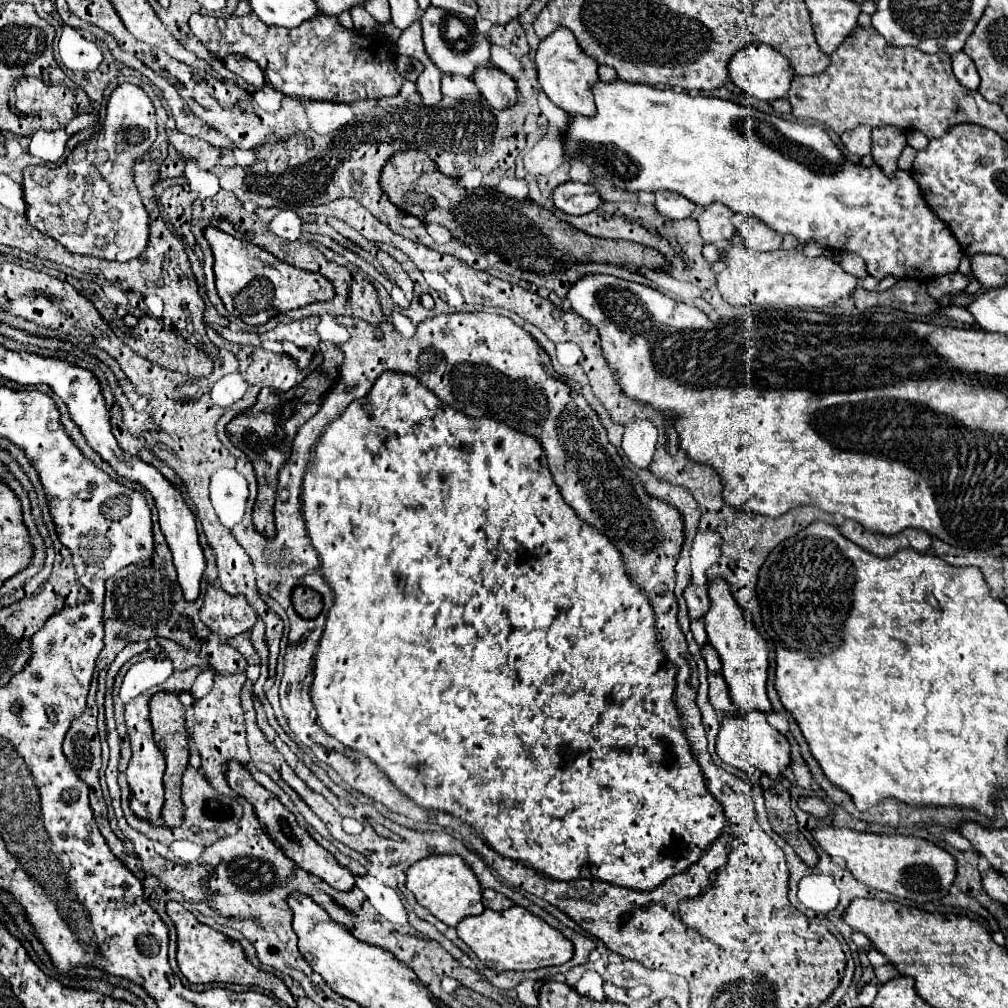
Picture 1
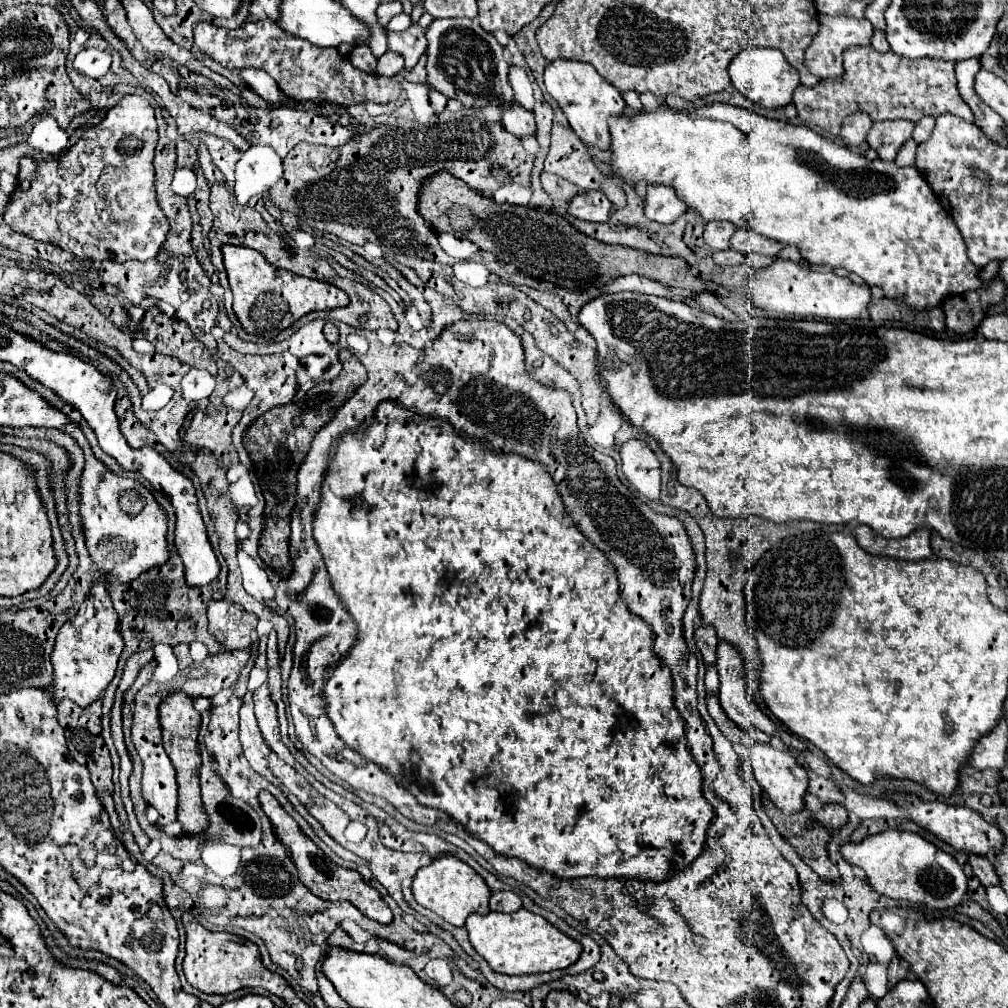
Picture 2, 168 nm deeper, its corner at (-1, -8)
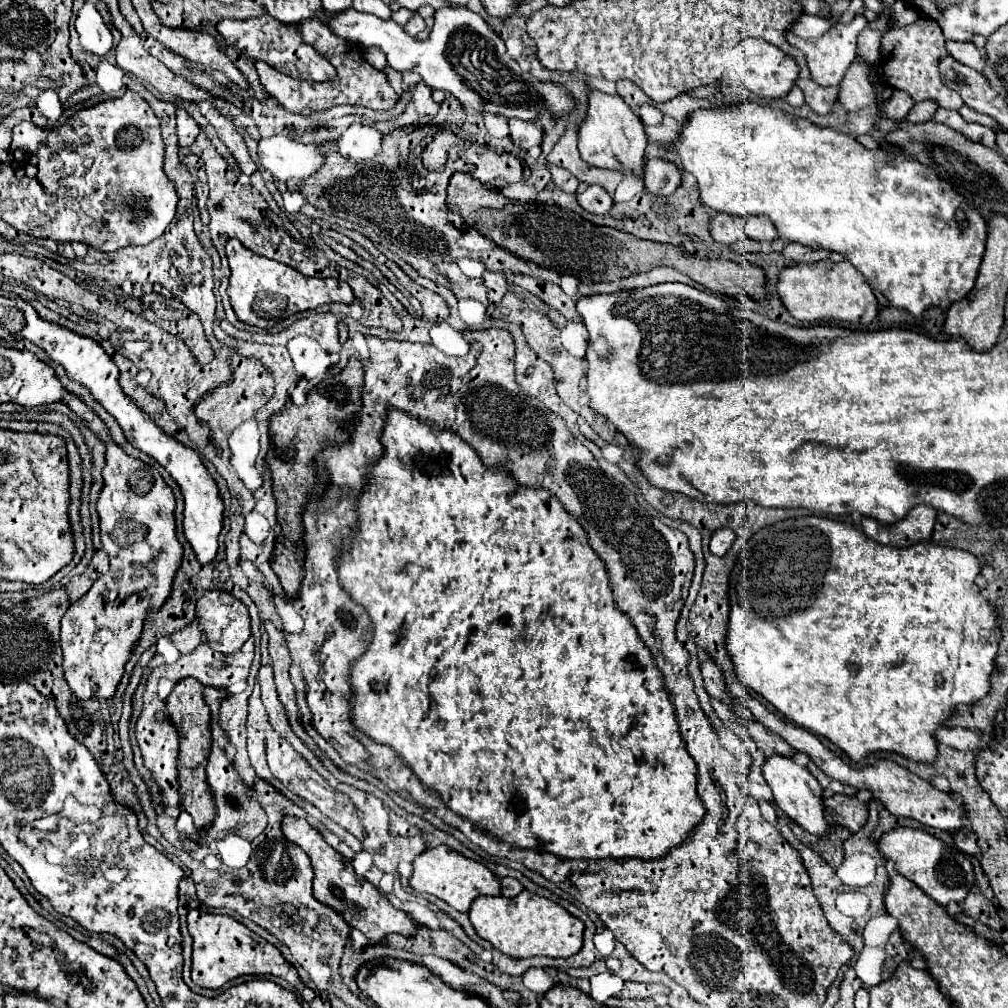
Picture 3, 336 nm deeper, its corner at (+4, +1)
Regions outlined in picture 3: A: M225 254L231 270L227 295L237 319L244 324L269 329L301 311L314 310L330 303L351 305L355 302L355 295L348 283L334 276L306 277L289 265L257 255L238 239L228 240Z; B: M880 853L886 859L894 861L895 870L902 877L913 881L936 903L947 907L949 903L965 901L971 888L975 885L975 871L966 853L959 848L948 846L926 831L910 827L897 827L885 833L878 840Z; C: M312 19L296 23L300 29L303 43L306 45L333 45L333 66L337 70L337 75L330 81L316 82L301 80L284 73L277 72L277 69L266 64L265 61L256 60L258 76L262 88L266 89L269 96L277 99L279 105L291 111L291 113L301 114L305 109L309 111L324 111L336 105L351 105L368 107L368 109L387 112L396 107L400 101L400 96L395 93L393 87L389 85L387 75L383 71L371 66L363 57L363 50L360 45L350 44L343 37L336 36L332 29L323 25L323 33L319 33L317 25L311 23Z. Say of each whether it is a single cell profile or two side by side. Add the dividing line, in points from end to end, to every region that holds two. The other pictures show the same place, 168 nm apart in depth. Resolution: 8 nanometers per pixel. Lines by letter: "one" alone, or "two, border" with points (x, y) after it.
A: one
B: one
C: one

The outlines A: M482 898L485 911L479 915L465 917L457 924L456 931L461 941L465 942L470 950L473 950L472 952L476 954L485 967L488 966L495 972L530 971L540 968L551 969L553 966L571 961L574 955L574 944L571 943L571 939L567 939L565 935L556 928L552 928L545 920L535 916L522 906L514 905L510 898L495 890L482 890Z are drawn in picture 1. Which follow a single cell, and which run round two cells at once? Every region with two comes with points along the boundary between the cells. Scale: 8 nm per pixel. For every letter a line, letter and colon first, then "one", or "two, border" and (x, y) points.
A: two, border (514, 905), (501, 911), (496, 911), (492, 908), (486, 909)

